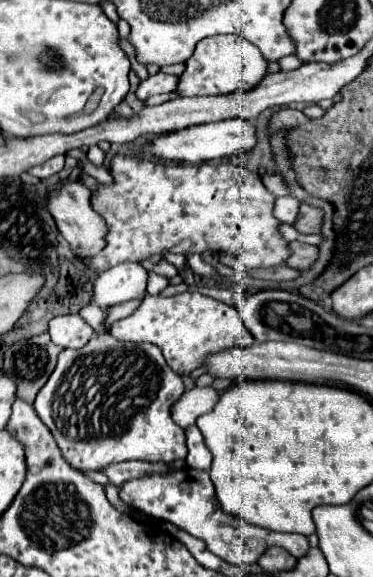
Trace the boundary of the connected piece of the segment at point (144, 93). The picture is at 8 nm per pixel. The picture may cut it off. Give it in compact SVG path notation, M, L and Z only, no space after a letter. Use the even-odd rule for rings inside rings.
M158 72L154 76L150 76L148 80L142 80L136 94L140 100L146 100L154 94L162 94L162 92L172 92L176 86L178 86L178 76L174 74L164 74L164 72Z

